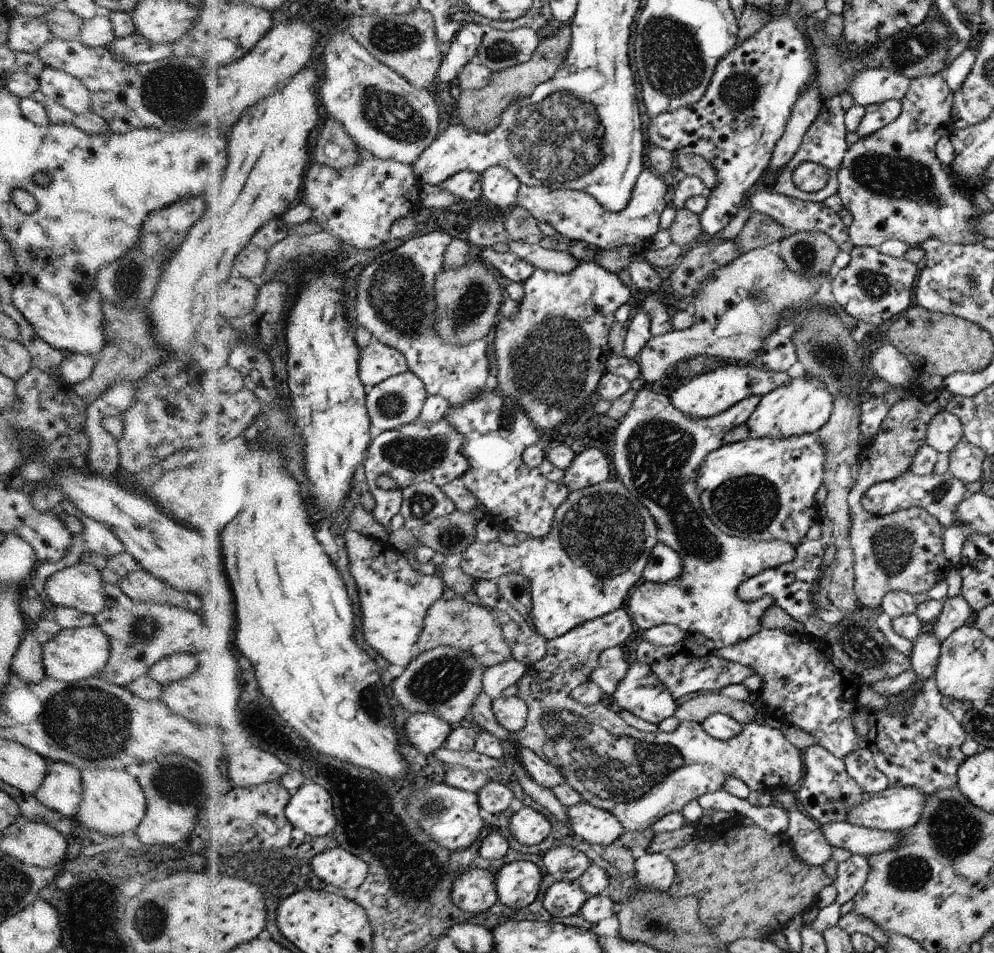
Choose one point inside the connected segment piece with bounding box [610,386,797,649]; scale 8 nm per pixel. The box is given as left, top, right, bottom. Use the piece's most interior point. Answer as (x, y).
(657, 452)

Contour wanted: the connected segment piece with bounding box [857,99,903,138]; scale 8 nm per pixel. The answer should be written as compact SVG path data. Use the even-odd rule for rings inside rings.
M894 99L865 106L864 116L857 128L859 138L870 136L894 119L898 119L902 108L903 104Z

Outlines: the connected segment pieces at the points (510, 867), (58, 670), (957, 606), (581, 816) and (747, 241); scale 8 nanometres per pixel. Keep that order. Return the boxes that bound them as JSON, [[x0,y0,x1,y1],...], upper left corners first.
[[495,862,542,908],[43,624,109,683],[929,592,974,642],[567,800,625,850],[733,211,782,255]]

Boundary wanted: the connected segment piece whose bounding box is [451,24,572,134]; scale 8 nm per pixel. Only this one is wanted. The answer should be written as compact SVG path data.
M561 24L558 34L542 41L529 61L491 74L491 82L481 89L455 90L451 102L455 102L457 120L468 131L487 133L500 124L501 114L518 99L529 97L534 89L551 80L559 64L566 58L572 40L571 24Z

